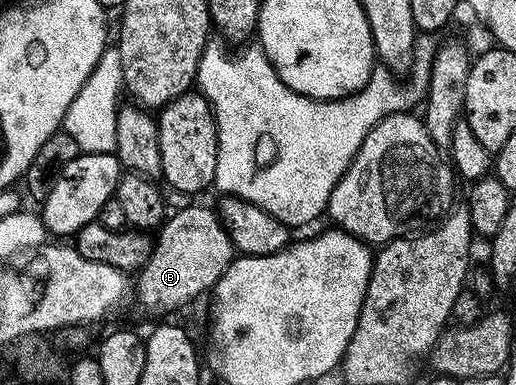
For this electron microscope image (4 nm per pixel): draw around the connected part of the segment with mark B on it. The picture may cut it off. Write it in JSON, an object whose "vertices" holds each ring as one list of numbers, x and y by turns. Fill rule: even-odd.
{"vertices":[[183,207,166,216,162,227,158,228,157,238,151,248,149,261,138,272,139,284,134,284,133,291,139,294,139,303,147,311,171,311,174,307,183,307,194,301,198,295,212,290,219,278,229,269,232,259,236,258,235,246,229,233,223,228,223,220,214,210,207,207]]}

